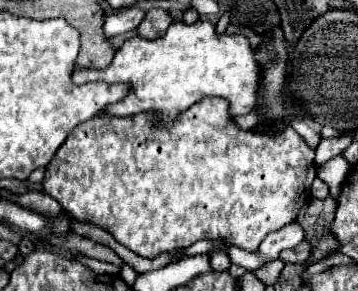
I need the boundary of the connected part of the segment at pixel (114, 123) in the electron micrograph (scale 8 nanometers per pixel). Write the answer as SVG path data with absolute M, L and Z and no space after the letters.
M203 98L183 112L169 130L155 128L151 114L135 118L95 116L79 124L49 162L43 190L73 218L109 228L119 244L145 258L187 248L203 238L225 238L241 250L257 252L265 236L291 224L299 208L311 198L309 186L315 180L313 158L315 148L291 126L277 138L255 136L233 124L227 114L227 100Z

